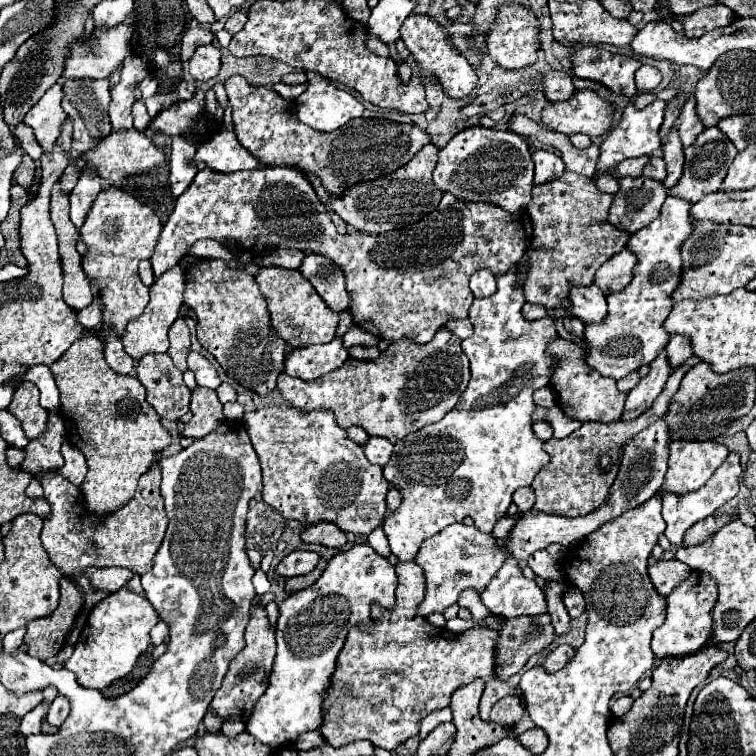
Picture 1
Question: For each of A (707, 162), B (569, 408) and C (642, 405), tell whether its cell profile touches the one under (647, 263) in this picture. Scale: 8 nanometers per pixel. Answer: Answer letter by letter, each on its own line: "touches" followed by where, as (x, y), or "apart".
A: touches (680, 198)
B: touches (596, 369)
C: touches (655, 358)

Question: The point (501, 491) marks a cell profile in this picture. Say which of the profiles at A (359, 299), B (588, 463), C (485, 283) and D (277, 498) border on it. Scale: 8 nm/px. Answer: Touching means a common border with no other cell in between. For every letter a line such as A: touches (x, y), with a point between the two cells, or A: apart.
A: touches (470, 307)
B: touches (544, 465)
C: touches (492, 293)
D: touches (386, 478)

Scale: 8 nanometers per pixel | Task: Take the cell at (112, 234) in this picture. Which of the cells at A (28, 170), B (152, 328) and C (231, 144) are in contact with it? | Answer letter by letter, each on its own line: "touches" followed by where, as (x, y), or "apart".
A: apart
B: touches (137, 316)
C: apart

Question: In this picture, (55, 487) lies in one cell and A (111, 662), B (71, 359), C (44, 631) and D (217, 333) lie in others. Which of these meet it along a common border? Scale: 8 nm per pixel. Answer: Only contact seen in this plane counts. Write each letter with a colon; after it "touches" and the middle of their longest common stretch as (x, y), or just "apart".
A: touches (88, 616)
B: touches (121, 506)
C: touches (81, 609)
D: apart

